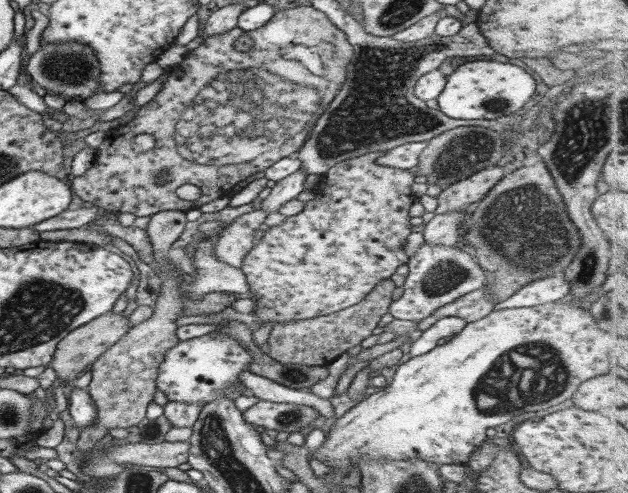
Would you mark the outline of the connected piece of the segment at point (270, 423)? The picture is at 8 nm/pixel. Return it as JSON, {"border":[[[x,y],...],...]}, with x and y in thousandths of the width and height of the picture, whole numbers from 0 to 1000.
{"border":[[[420,811],[409,813],[384,838],[385,848],[404,862],[417,864],[420,870],[439,872],[446,876],[482,876],[484,868],[495,870],[500,862],[510,860],[513,854],[511,840],[500,828],[481,819],[468,817],[439,817]]]}

